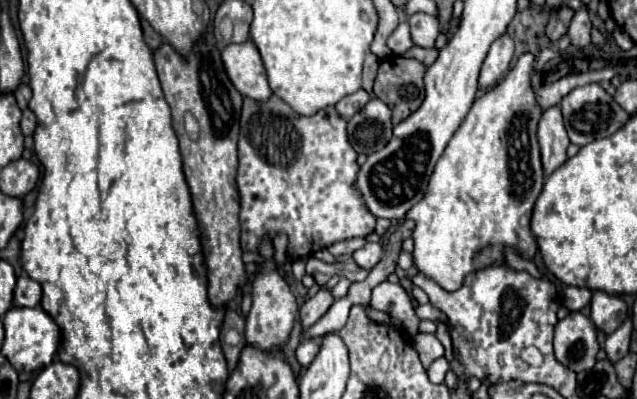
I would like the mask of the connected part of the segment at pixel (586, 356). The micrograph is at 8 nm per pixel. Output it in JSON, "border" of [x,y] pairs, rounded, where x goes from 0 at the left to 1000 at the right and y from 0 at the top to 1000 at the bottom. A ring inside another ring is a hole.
{"border":[[[900,779],[871,820],[871,900],[890,925],[909,935],[937,910],[937,825],[915,784]]]}

